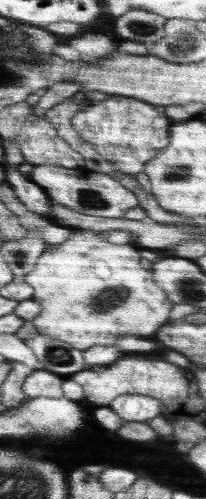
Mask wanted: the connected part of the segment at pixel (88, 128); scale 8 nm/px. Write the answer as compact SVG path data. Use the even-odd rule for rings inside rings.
M122 95L110 96L96 105L90 104L72 117L72 126L79 132L79 137L84 142L90 143L93 149L98 151L98 154L110 162L116 170L122 171L126 175L134 174L134 176L144 170L144 165L156 156L156 152L160 148L168 146L171 124L172 120L159 106Z

